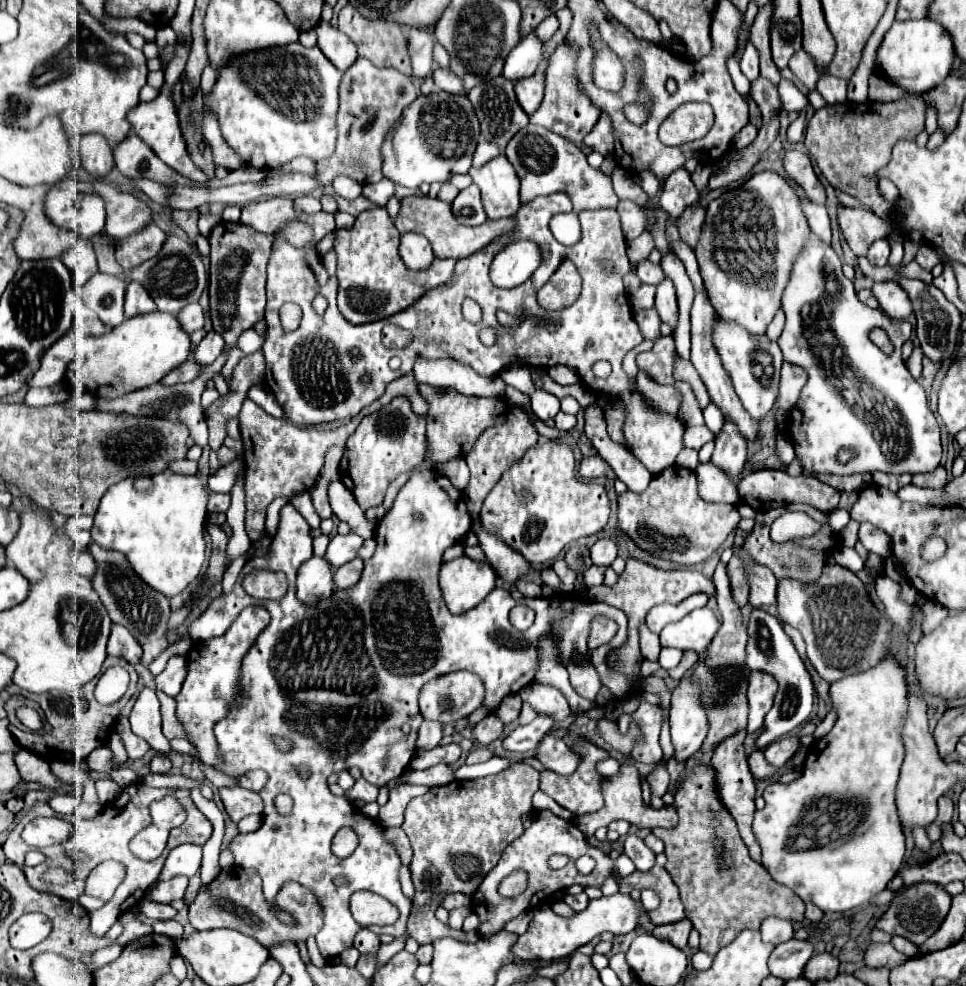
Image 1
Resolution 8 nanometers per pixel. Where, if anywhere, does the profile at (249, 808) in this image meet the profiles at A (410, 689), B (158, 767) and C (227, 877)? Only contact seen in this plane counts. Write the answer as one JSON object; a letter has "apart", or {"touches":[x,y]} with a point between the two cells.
{"A":{"touches":[263,803]},"B":"apart","C":"apart"}

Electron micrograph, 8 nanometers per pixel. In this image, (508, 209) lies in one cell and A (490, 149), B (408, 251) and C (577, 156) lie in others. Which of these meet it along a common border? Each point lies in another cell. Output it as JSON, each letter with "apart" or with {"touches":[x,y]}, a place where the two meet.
{"A":{"touches":[487,161]},"B":"apart","C":{"touches":[516,175]}}

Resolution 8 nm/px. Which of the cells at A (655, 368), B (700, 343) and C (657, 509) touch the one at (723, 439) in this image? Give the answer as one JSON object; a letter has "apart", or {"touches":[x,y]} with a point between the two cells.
{"A":"apart","B":{"touches":[737,427]},"C":"apart"}

